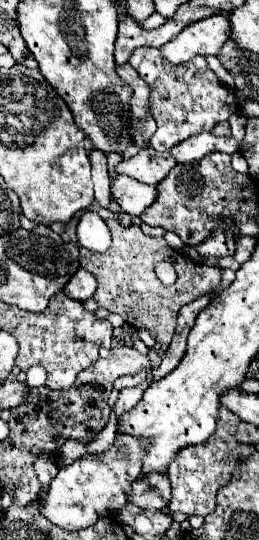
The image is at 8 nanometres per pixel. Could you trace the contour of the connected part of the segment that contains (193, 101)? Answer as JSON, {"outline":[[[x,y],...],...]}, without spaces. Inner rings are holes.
{"outline":[[[139,47],[131,55],[129,63],[151,89],[149,105],[151,115],[157,121],[157,131],[151,137],[151,147],[159,153],[169,151],[175,143],[187,137],[199,135],[203,131],[213,131],[217,123],[227,121],[239,109],[235,91],[231,91],[217,79],[217,75],[209,69],[205,57],[195,57],[187,63],[173,65],[161,55],[159,49]]]}

